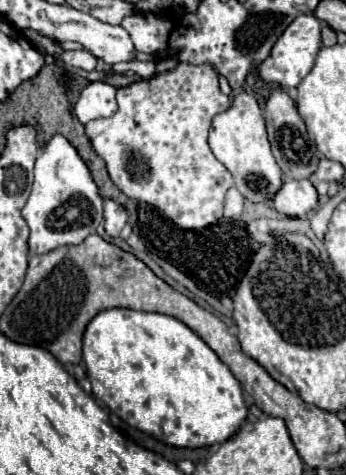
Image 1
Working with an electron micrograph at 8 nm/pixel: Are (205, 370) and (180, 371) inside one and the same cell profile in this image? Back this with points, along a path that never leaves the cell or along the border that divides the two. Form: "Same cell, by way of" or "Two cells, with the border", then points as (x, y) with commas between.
Same cell, by way of (195, 381)

